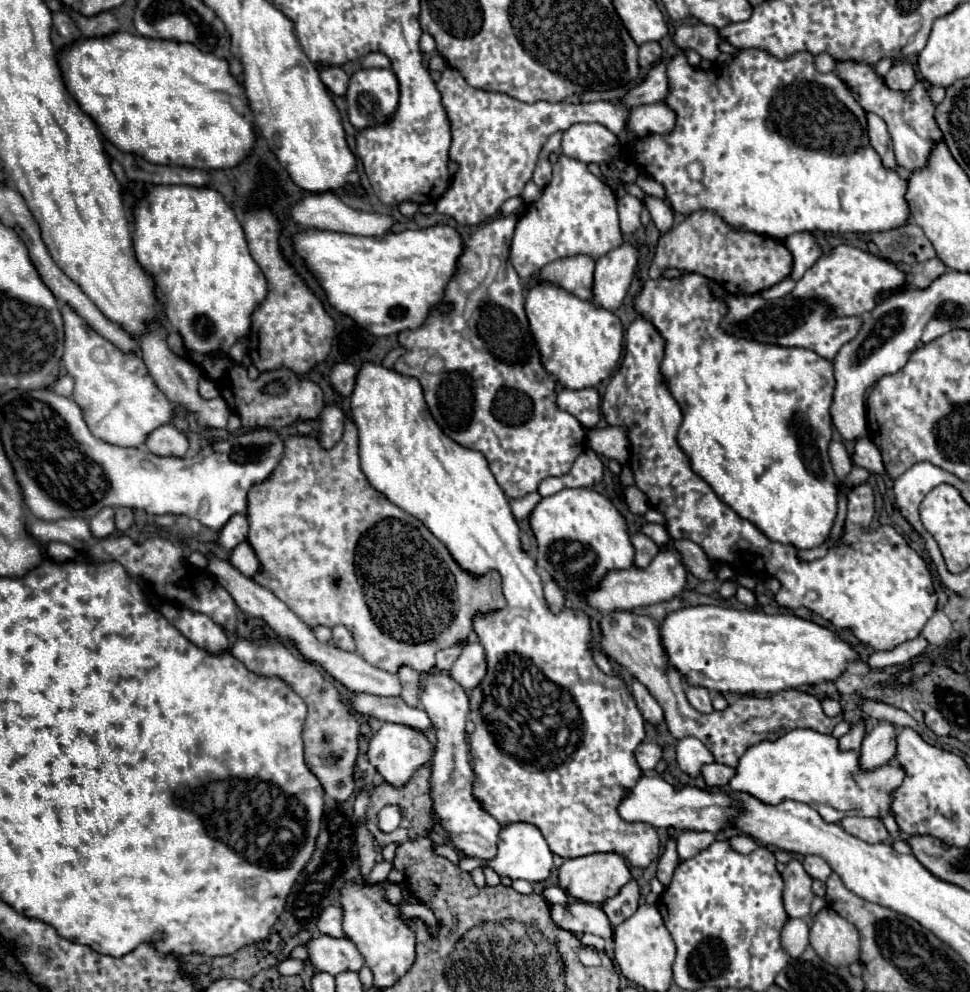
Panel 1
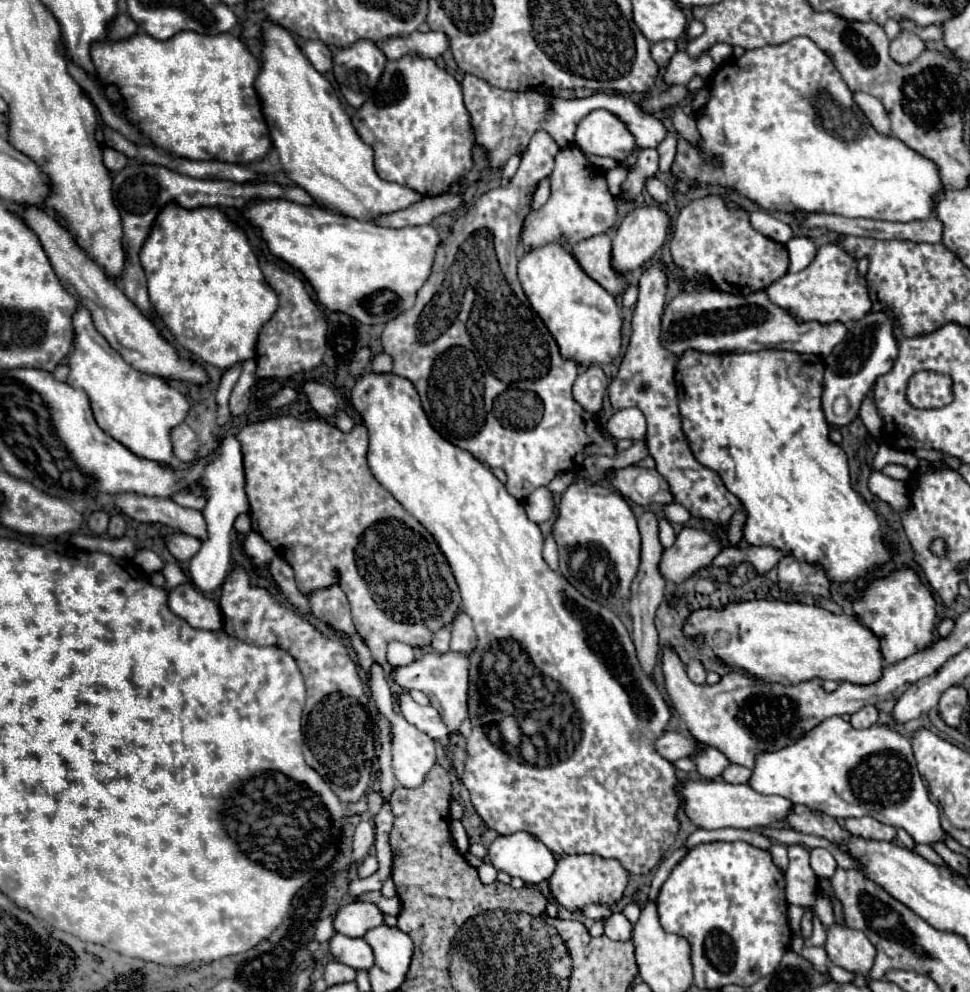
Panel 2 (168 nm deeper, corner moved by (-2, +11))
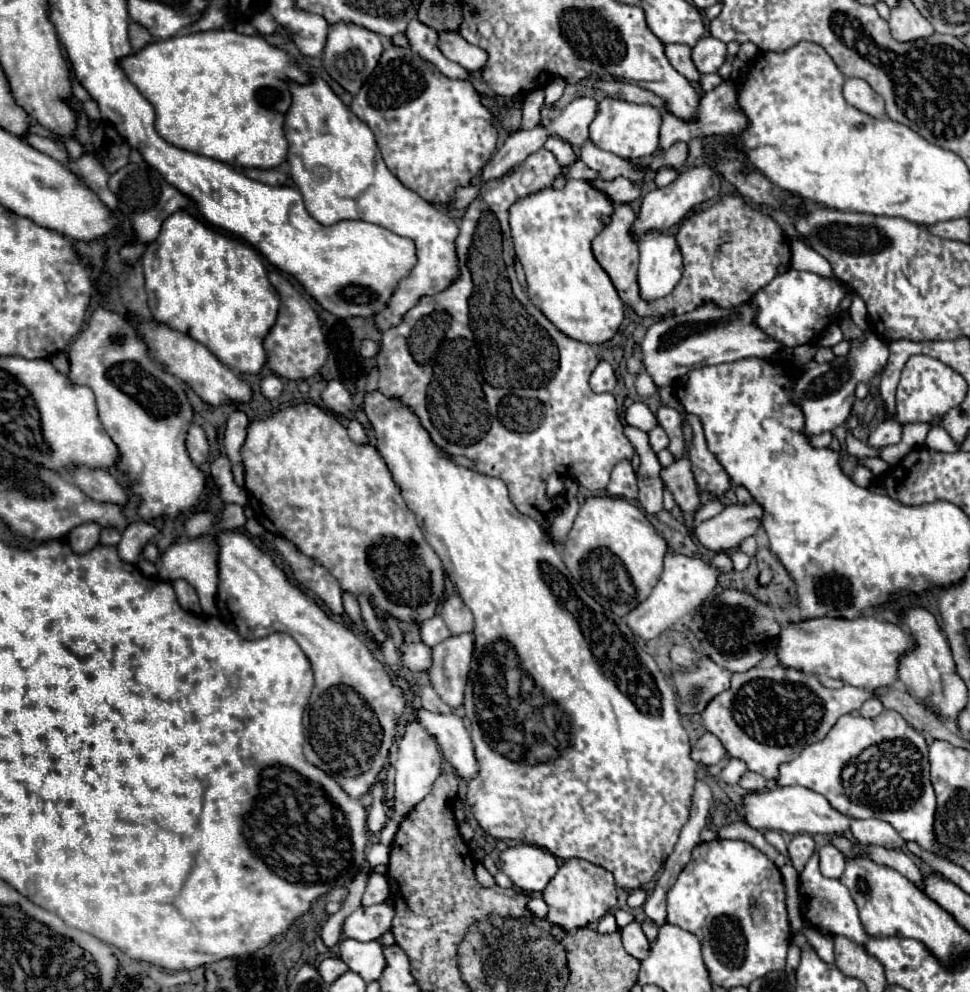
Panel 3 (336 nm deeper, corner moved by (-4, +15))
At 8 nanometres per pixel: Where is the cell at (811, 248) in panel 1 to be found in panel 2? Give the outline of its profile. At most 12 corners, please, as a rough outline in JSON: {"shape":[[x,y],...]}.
{"shape":[[792,237],[786,243],[792,273],[808,267],[816,245],[808,237]]}

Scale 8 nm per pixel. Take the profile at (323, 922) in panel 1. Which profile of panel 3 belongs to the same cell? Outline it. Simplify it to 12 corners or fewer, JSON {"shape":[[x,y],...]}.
{"shape":[[384,901],[358,907],[344,923],[356,941],[380,939],[394,907]]}

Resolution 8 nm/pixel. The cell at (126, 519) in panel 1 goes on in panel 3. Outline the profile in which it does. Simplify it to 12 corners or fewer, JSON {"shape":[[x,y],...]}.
{"shape":[[102,529],[100,545],[118,545],[118,529]]}

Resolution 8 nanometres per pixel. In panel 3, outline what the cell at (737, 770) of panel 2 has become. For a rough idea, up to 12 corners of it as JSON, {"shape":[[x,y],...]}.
{"shape":[[748,771],[740,785],[746,791],[756,793],[766,789],[766,779]]}

